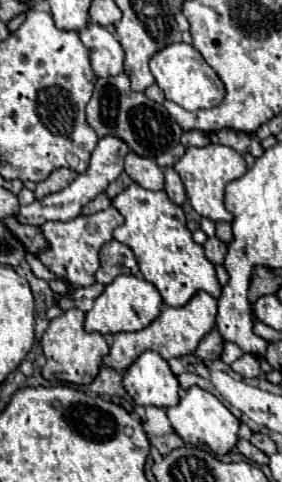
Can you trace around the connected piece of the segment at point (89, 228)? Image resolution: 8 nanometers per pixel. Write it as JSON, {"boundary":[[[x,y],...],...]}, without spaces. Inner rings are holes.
{"boundary":[[[109,206],[91,216],[77,216],[69,222],[45,222],[41,226],[47,246],[39,250],[37,258],[43,266],[59,278],[65,278],[73,286],[91,286],[95,282],[95,272],[99,268],[99,250],[105,242],[113,238],[113,230],[123,224],[123,216],[117,208]]]}

